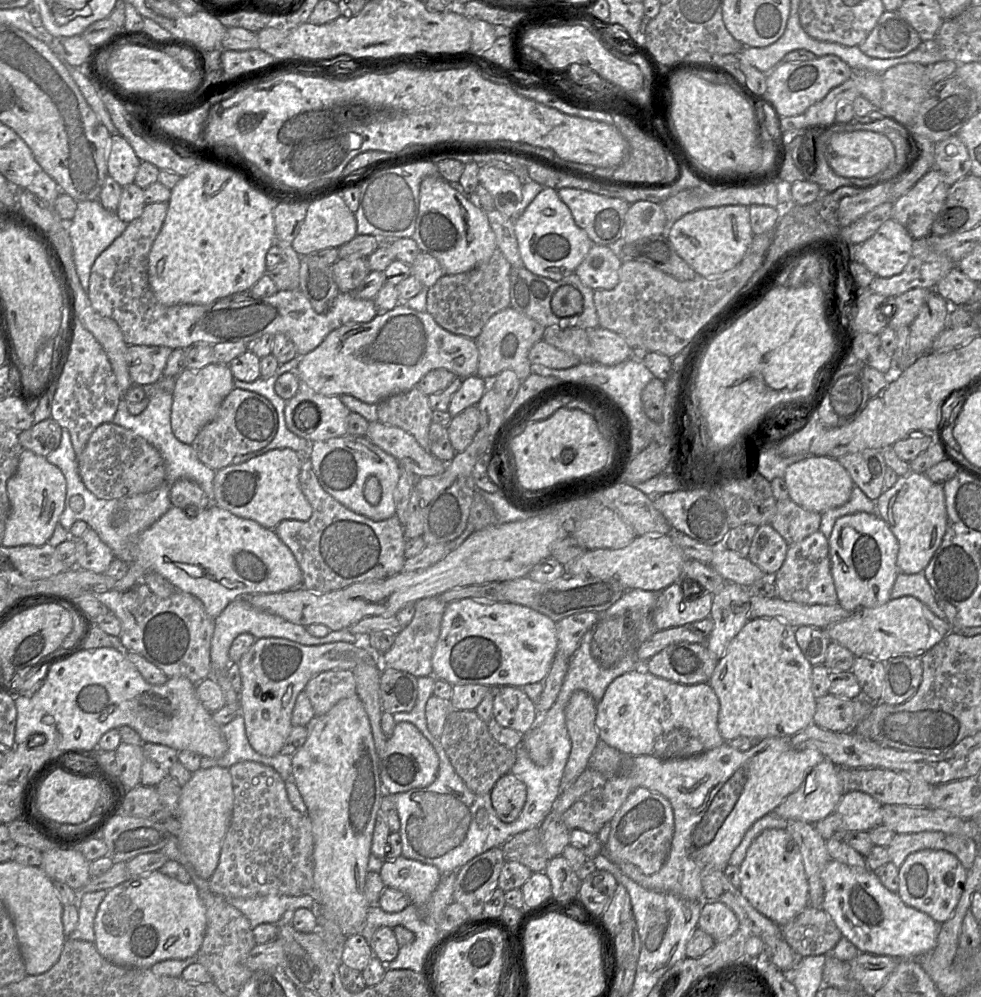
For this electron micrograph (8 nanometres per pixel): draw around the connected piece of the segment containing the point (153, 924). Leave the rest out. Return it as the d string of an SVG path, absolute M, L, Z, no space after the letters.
M155 870L131 877L108 890L94 920L94 945L101 956L116 965L150 969L163 960L184 960L195 956L205 937L206 928L206 907L197 886L192 881L182 883Z

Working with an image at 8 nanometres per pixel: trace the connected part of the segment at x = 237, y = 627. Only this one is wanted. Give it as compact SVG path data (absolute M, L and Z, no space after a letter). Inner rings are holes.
M246 597L236 598L214 619L214 631L210 645L210 659L213 673L226 673L231 664L229 649L233 640L241 633L250 633L256 639L265 637L285 638L302 645L321 645L331 642L348 642L355 644L356 636L349 630L330 631L324 637L314 637L306 627L292 623L284 618L270 614L253 607Z

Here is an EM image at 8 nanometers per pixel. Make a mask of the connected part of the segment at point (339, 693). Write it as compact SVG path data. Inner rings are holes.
M351 670L324 671L311 678L305 688L316 716L327 713L338 701L356 692L356 681Z

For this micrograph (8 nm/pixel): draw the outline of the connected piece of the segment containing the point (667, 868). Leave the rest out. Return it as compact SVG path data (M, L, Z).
M768 737L759 741L755 741L754 745L745 752L740 752L732 748L728 742L724 742L722 745L713 748L705 753L700 755L691 756L691 757L683 757L683 758L672 758L672 759L661 759L655 756L650 755L629 755L625 754L616 748L609 746L602 740L599 740L595 750L593 751L590 760L589 767L597 770L602 773L606 777L614 777L614 776L623 776L632 781L634 784L634 788L637 787L645 787L653 792L660 793L665 798L669 800L673 807L674 811L674 835L672 844L670 847L670 851L668 857L663 864L662 868L655 874L646 875L644 874L638 867L631 863L618 863L620 870L635 881L640 886L649 889L651 891L659 892L659 893L672 893L679 897L683 897L688 900L696 900L700 902L704 902L704 892L701 883L701 872L702 870L719 870L724 871L727 867L729 859L733 851L740 844L743 836L747 832L747 830L761 817L766 814L772 813L790 794L795 792L800 785L803 783L806 775L820 762L825 759L824 755L821 754L816 749L804 749L804 750L795 750L790 745L790 737Z

